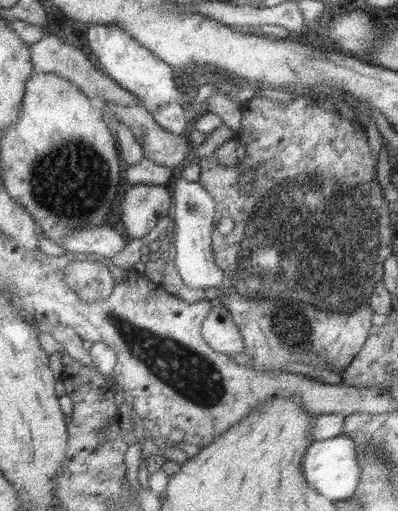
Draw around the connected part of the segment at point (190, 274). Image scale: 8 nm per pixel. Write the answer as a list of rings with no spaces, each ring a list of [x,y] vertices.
[[[174,180],[175,193],[171,207],[174,232],[174,267],[184,286],[189,288],[210,288],[221,286],[224,274],[214,264],[211,233],[214,229],[213,218],[215,203],[198,183]]]

